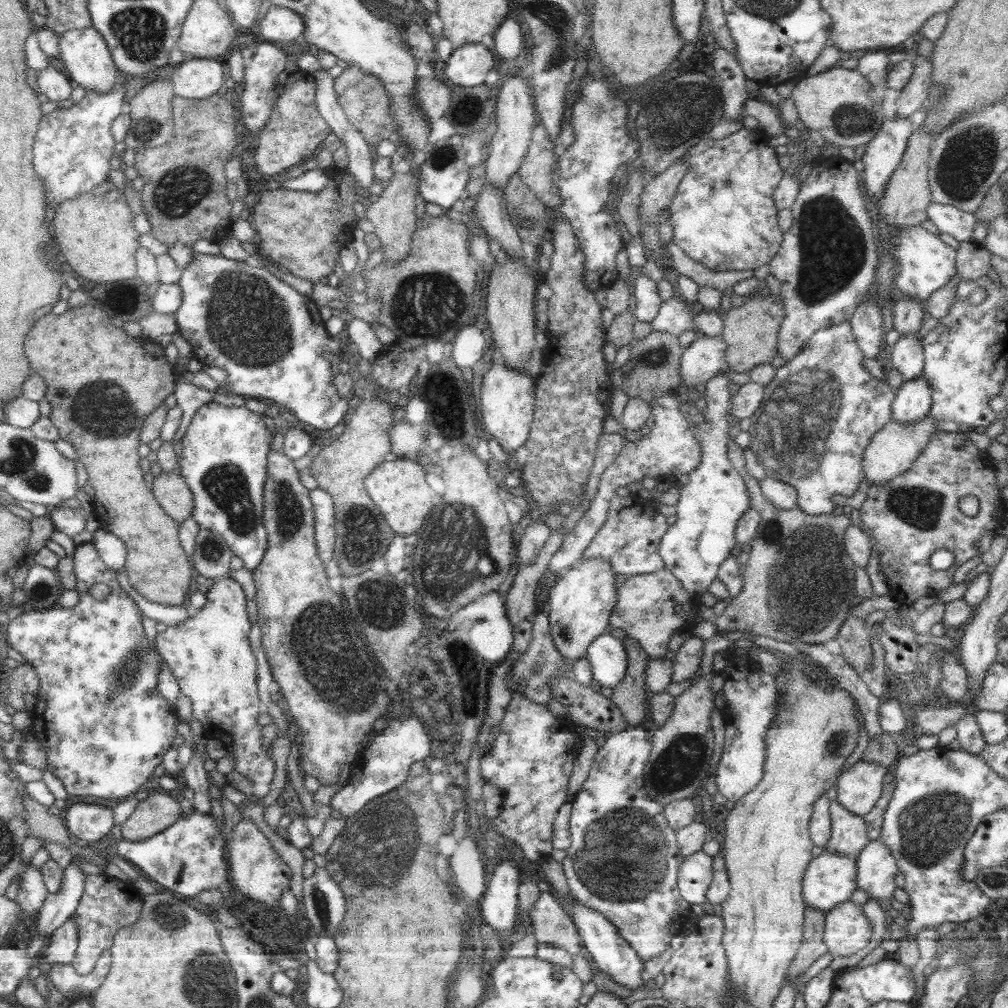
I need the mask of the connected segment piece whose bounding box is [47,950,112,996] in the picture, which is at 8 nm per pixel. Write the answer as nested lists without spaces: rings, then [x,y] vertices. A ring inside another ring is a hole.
[[[104,950],[93,971],[86,976],[78,975],[71,964],[51,964],[47,970],[53,985],[65,996],[65,992],[72,992],[72,994],[93,992],[94,988],[98,988],[104,982],[111,965],[111,952]]]

